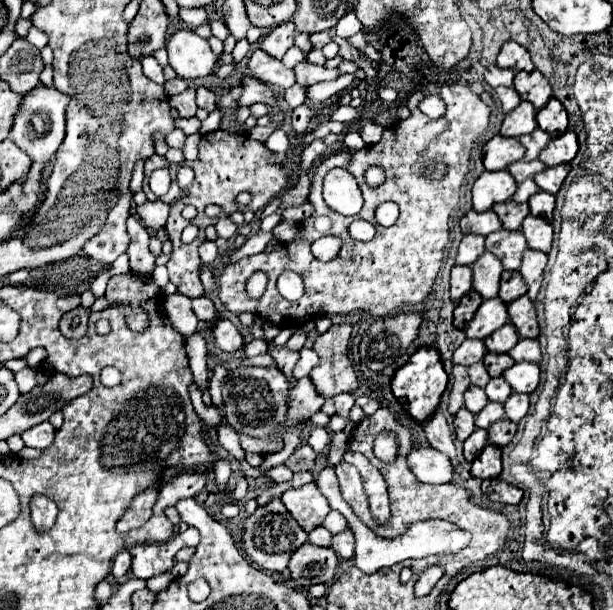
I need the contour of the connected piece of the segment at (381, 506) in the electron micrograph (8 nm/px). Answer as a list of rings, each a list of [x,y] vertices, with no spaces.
[[[346,450],[344,454],[344,462],[352,464],[358,468],[362,482],[364,482],[364,490],[368,496],[368,504],[370,504],[370,512],[372,518],[378,524],[388,524],[390,518],[390,506],[388,506],[388,494],[386,494],[386,482],[382,478],[382,474],[368,462],[366,456],[362,456],[360,452],[352,452]]]

